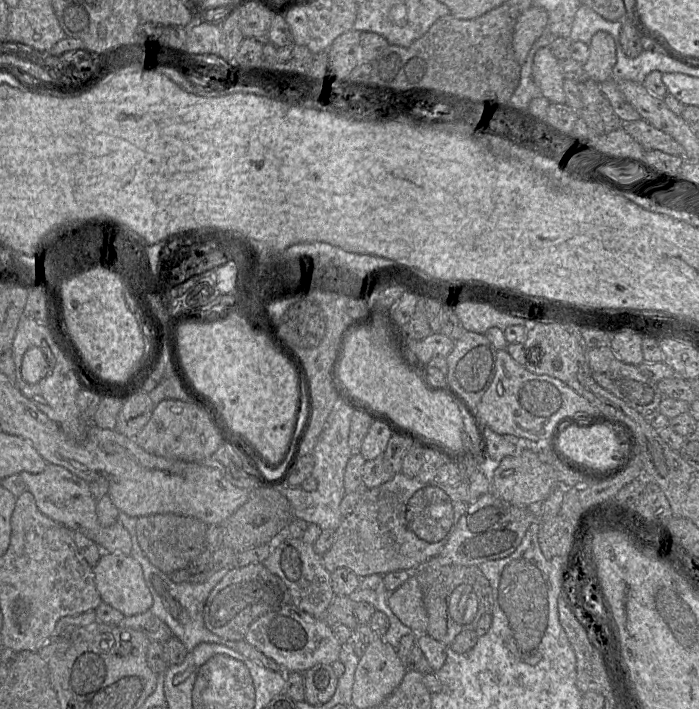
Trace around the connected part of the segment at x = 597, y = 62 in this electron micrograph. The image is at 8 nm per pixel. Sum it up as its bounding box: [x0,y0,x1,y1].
[583,31,616,83]

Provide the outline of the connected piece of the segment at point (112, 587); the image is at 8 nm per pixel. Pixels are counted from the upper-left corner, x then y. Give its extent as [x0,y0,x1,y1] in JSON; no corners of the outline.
[93,553,153,617]

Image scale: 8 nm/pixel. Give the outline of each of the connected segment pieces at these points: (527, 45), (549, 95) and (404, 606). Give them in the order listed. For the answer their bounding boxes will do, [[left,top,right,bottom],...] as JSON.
[[513,6,547,66],[532,47,565,104],[387,576,428,635]]

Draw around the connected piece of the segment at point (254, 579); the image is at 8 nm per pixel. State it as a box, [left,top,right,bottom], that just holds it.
[202,563,291,641]

